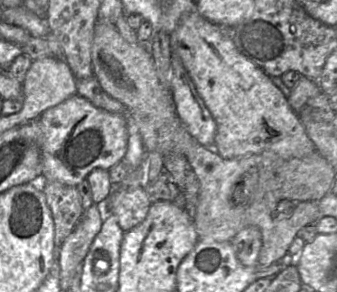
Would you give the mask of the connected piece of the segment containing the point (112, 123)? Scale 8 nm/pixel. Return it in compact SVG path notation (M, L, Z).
M76 94L45 110L37 119L41 150L42 177L77 186L96 168L109 170L127 151L128 126L124 115L95 107Z

